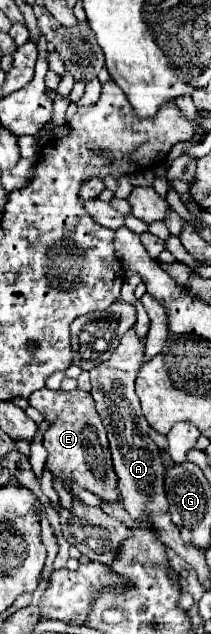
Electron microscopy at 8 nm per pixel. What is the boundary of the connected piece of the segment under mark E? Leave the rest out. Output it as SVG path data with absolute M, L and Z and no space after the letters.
M42 387L40 391L34 391L34 395L30 395L28 401L50 423L50 427L44 431L44 447L48 451L46 469L50 471L52 479L62 481L64 485L76 483L82 489L100 497L106 505L118 503L118 477L110 463L106 429L94 409L92 395L80 389L52 391L48 387Z

